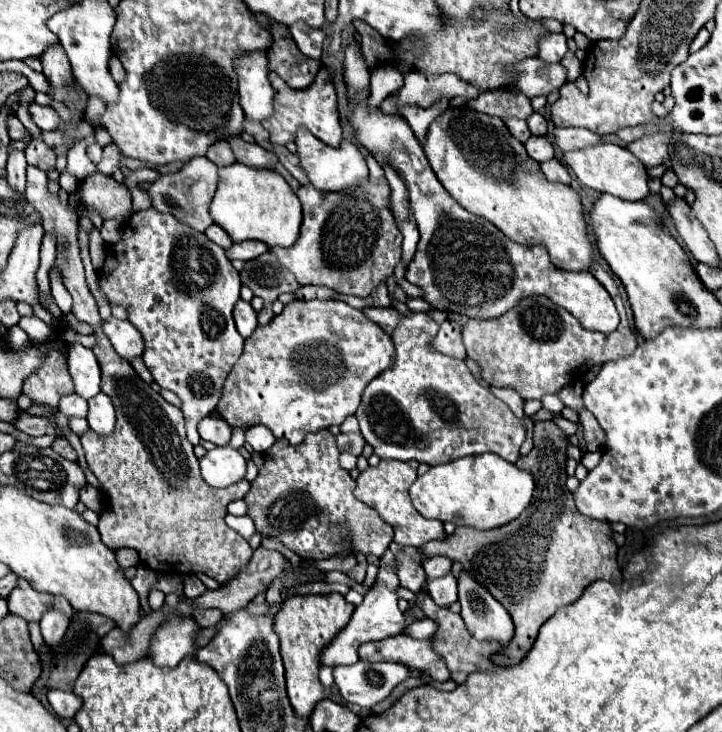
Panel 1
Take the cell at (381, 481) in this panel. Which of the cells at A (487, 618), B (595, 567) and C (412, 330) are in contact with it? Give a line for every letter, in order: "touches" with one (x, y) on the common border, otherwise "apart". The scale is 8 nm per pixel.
A: apart
B: touches (433, 540)
C: touches (401, 460)

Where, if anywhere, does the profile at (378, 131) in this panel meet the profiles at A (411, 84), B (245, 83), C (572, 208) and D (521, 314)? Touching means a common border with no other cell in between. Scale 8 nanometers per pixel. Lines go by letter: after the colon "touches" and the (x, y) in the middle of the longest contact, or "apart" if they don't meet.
A: touches (388, 113)
B: apart
C: touches (492, 222)
D: touches (562, 308)

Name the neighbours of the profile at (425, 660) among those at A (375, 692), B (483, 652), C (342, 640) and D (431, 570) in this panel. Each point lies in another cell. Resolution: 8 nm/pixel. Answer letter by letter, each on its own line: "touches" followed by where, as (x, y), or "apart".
A: touches (386, 661)
B: touches (441, 657)
C: touches (376, 640)
D: apart

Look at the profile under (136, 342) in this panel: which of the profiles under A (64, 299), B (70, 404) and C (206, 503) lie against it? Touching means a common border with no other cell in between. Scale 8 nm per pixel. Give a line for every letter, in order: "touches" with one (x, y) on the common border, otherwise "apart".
A: apart
B: apart
C: touches (112, 344)

